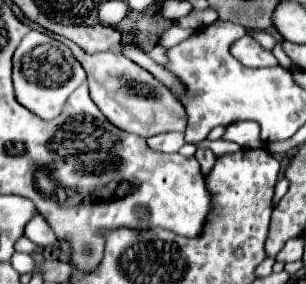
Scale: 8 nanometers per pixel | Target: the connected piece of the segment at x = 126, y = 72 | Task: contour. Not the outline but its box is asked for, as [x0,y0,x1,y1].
[63,39,187,137]

